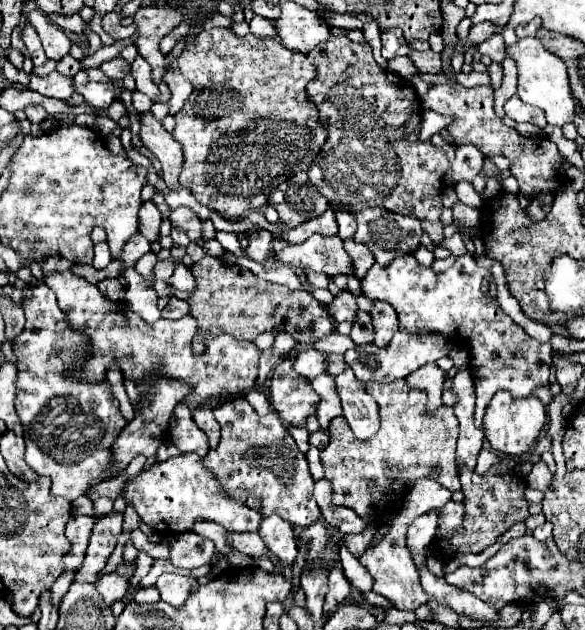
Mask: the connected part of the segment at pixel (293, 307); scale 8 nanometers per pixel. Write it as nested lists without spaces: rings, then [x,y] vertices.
[[[206,255],[192,267],[196,289],[188,297],[190,315],[198,321],[198,333],[192,341],[192,351],[202,355],[206,351],[204,337],[208,335],[232,335],[242,341],[254,341],[260,333],[292,333],[300,343],[316,343],[334,331],[332,319],[322,303],[318,303],[308,291],[292,291],[284,285],[270,283],[256,277],[252,271],[238,265],[222,263],[218,257]]]

